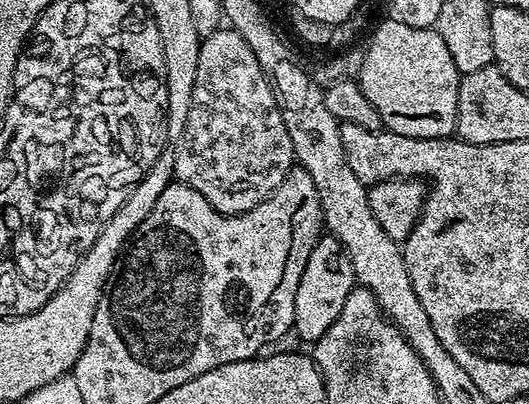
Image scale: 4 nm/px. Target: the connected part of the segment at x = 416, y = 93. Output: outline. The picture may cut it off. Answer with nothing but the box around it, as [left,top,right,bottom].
[357,20,460,138]

